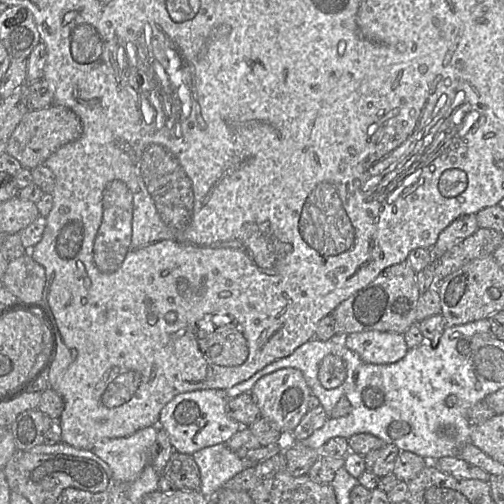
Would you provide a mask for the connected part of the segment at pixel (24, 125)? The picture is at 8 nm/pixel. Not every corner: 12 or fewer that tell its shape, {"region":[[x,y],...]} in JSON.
{"region":[[51,104],[28,111],[6,153],[33,169],[82,134],[79,117]]}

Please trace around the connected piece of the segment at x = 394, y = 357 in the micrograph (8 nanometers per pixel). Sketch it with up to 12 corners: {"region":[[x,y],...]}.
{"region":[[369,330],[339,337],[370,364],[395,363],[403,334]]}

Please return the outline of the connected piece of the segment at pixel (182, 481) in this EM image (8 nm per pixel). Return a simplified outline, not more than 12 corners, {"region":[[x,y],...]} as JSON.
{"region":[[173,453],[160,474],[178,490],[200,489],[190,454]]}

